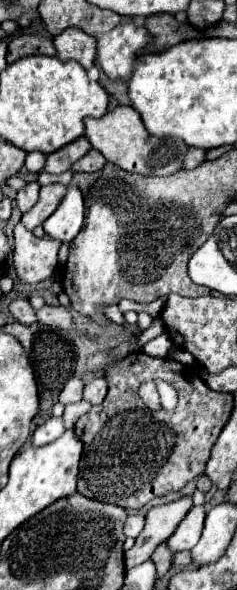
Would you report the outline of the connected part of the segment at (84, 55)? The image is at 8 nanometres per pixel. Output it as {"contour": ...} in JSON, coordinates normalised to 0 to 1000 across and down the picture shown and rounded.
{"contour":[[[321,46],[278,49],[228,63],[228,80],[262,103],[329,103],[354,117],[380,117],[405,100],[405,66]]]}

